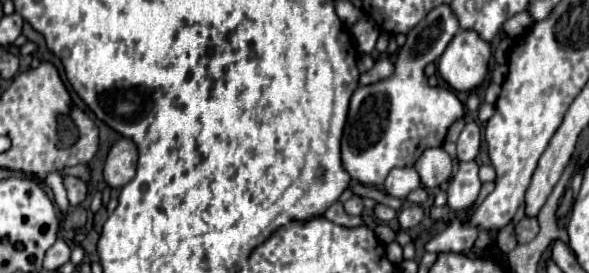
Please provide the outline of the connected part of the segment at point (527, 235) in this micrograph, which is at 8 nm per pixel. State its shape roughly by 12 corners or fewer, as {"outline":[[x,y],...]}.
{"outline":[[525,217],[515,227],[519,243],[530,242],[540,230],[536,217]]}

